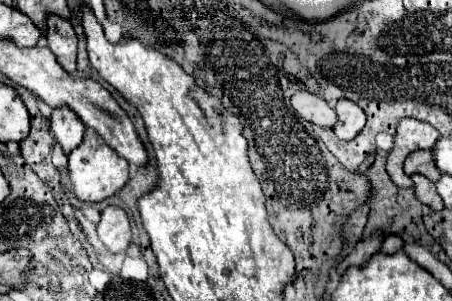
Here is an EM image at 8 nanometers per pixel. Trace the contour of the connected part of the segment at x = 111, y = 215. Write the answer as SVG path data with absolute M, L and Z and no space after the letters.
M106 207L102 211L102 217L96 225L96 233L98 233L98 239L112 253L124 253L132 241L128 217L120 207Z

